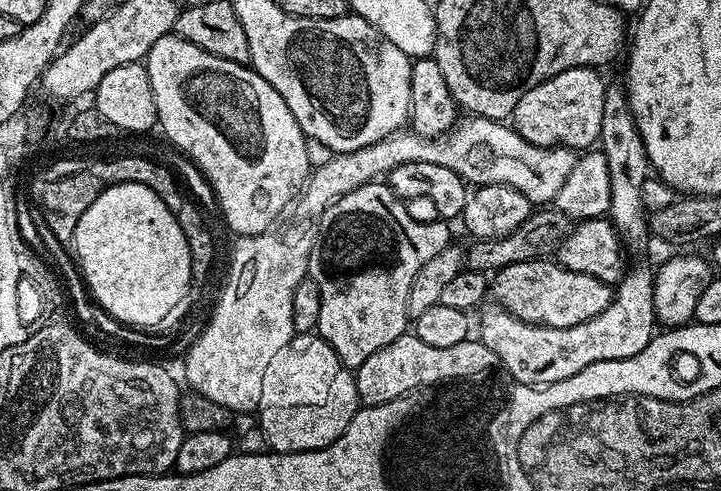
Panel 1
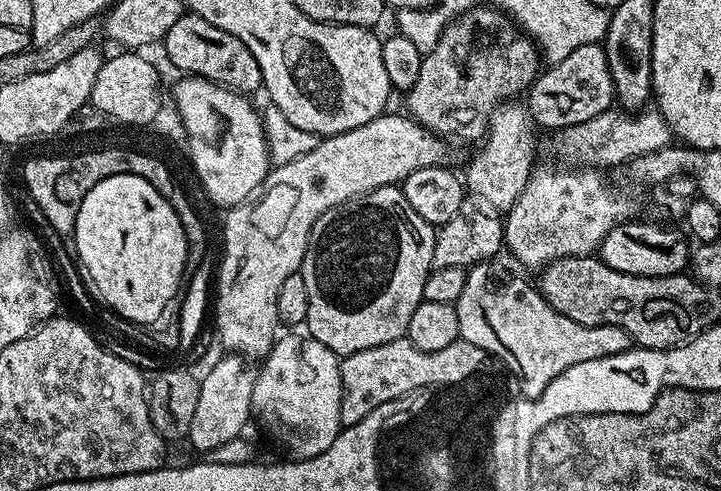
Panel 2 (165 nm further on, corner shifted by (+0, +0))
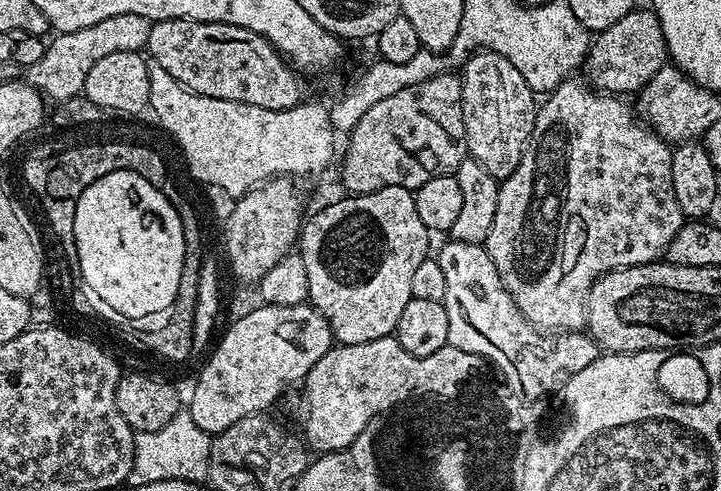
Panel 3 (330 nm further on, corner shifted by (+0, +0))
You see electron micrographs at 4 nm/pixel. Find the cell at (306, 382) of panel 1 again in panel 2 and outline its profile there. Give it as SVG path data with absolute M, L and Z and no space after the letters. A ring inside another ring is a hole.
M309 336L279 337L257 371L251 395L253 417L268 432L287 461L325 453L340 429L342 382L340 358Z

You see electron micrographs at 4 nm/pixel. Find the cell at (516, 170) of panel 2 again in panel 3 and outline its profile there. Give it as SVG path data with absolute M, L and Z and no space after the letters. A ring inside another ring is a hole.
M477 50L462 65L459 73L460 85L462 86L462 118L466 126L466 142L468 143L468 156L471 159L482 162L486 170L496 180L503 182L507 176L514 174L518 162L528 145L528 139L532 137L534 122L536 121L536 109L538 107L537 93L526 86L526 78L502 58L502 54Z

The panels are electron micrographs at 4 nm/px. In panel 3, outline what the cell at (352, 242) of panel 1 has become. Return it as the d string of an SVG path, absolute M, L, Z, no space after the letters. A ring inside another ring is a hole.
M386 186L382 190L374 190L370 194L348 194L344 200L326 206L320 213L308 216L303 221L298 237L298 255L306 262L306 274L310 281L308 300L313 308L317 308L326 318L332 331L332 338L336 344L357 344L358 342L374 342L374 338L391 336L398 326L398 318L402 318L402 310L406 310L406 302L412 300L410 282L414 279L414 270L429 255L428 239L430 233L426 226L422 226L422 218L418 218L418 210L414 210L414 195L409 189L402 186Z

